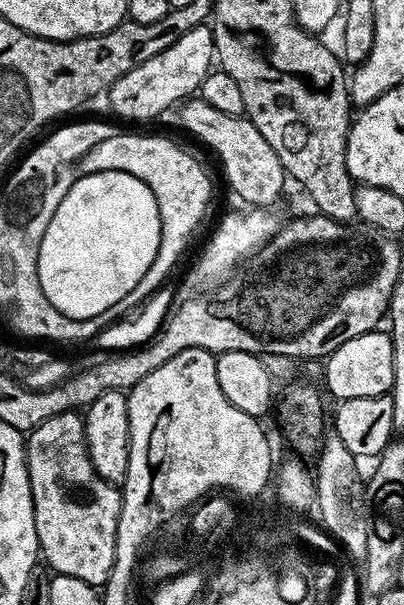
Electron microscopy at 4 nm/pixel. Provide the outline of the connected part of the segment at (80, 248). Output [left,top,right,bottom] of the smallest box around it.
[38,172,160,320]

